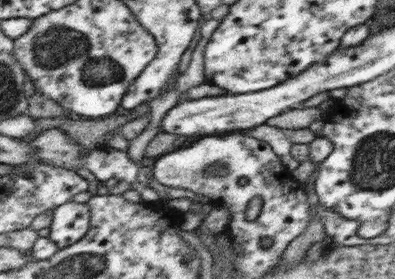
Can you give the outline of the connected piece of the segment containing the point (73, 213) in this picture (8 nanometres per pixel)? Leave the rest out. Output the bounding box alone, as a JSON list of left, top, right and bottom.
[49,201,91,248]

